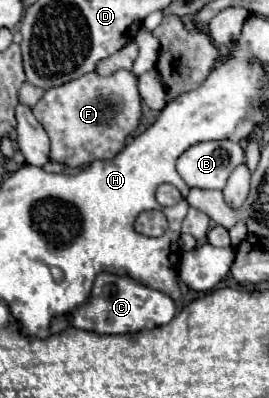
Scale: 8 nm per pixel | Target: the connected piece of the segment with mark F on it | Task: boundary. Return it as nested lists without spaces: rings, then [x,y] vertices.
[[[123,68],[111,76],[89,72],[63,86],[49,88],[33,106],[33,114],[51,138],[51,160],[69,168],[79,168],[93,160],[109,160],[139,126],[141,98],[137,92],[137,76]]]

